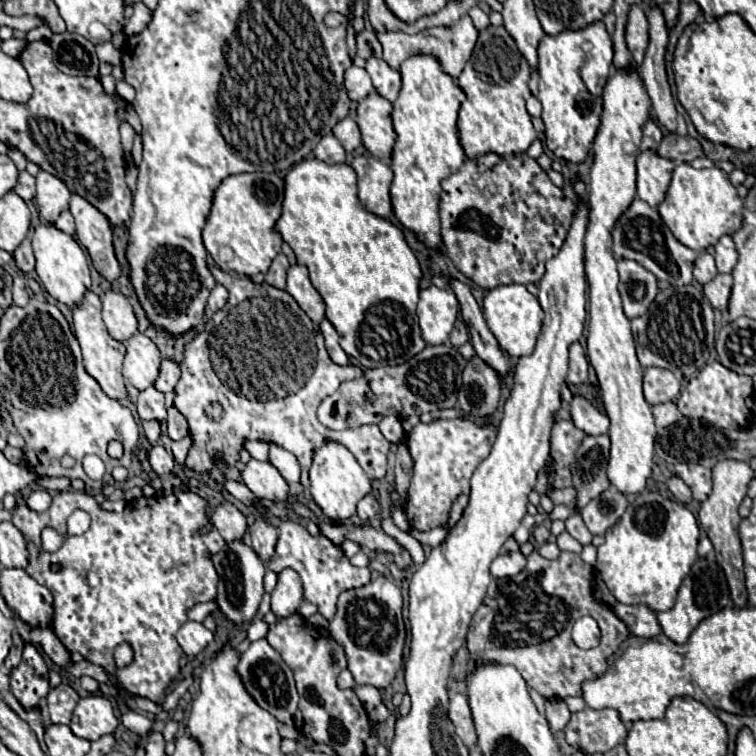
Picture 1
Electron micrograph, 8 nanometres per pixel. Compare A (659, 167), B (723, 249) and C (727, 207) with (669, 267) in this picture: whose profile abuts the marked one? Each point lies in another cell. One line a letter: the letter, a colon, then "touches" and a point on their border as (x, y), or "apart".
A: touches (645, 202)
B: apart
C: touches (672, 233)

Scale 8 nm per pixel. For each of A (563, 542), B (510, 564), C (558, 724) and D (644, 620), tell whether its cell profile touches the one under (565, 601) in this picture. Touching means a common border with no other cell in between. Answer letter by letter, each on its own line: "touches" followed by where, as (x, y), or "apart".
A: touches (569, 551)
B: touches (512, 576)
C: touches (554, 697)
D: touches (623, 620)

